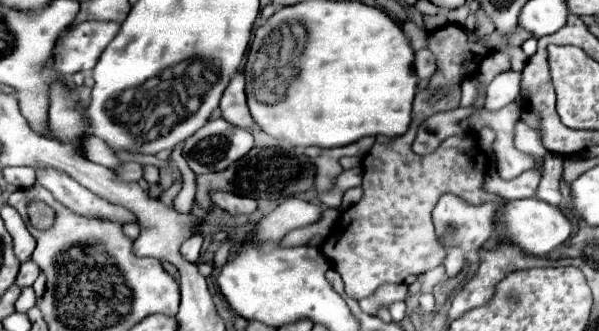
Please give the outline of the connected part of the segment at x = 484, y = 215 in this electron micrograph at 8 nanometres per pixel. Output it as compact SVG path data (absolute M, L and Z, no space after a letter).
M445 193L439 199L439 203L433 209L433 225L435 225L437 237L447 247L447 257L445 257L443 265L447 269L449 277L457 275L463 269L467 251L479 251L481 245L485 245L485 241L493 235L493 215L495 215L493 203L469 205L459 195L449 195L449 193Z

